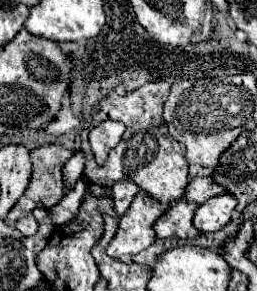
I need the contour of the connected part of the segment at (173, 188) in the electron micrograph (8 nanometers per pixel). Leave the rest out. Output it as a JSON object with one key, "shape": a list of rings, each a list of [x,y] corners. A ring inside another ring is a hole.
{"shape":[[[155,81],[147,83],[123,97],[115,99],[103,99],[95,105],[93,109],[93,121],[91,127],[113,119],[113,121],[123,121],[125,123],[125,133],[121,143],[111,149],[109,159],[103,167],[99,167],[93,159],[93,151],[89,147],[89,141],[83,133],[81,143],[83,143],[83,155],[85,155],[85,175],[99,185],[113,185],[119,179],[133,179],[141,191],[149,193],[153,199],[163,201],[163,203],[175,203],[183,197],[185,187],[187,187],[187,173],[189,173],[189,163],[185,159],[185,145],[181,145],[177,139],[169,135],[169,127],[163,119],[163,103],[169,97],[169,83],[167,81]]]}

